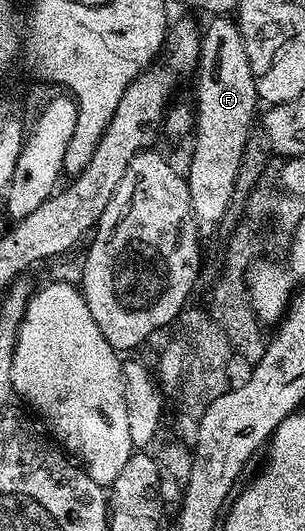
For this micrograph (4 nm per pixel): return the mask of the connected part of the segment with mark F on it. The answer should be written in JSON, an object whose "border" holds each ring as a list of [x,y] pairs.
{"border":[[[214,16],[207,22],[210,23],[201,31],[198,69],[192,78],[194,151],[190,154],[190,167],[184,170],[190,193],[190,216],[195,230],[202,236],[212,233],[221,224],[234,198],[238,169],[246,154],[246,141],[250,138],[250,125],[256,122],[254,109],[260,106],[237,21],[226,16]]]}

